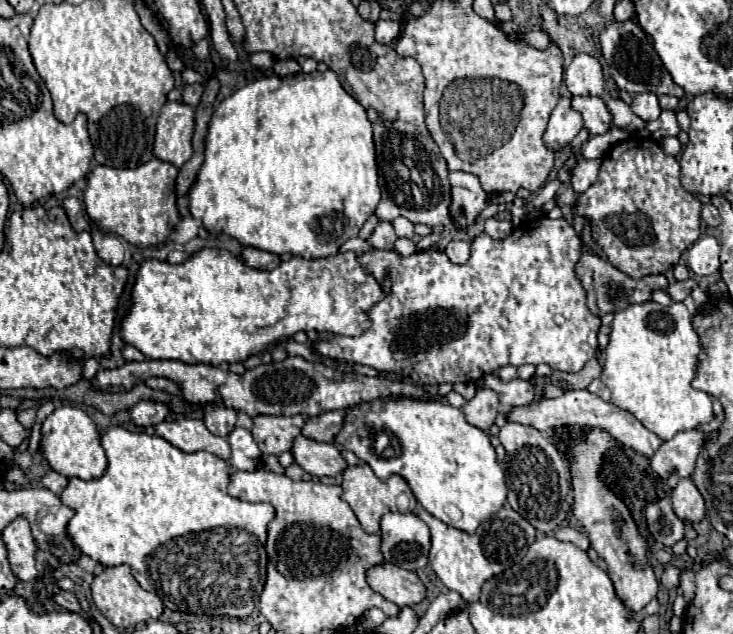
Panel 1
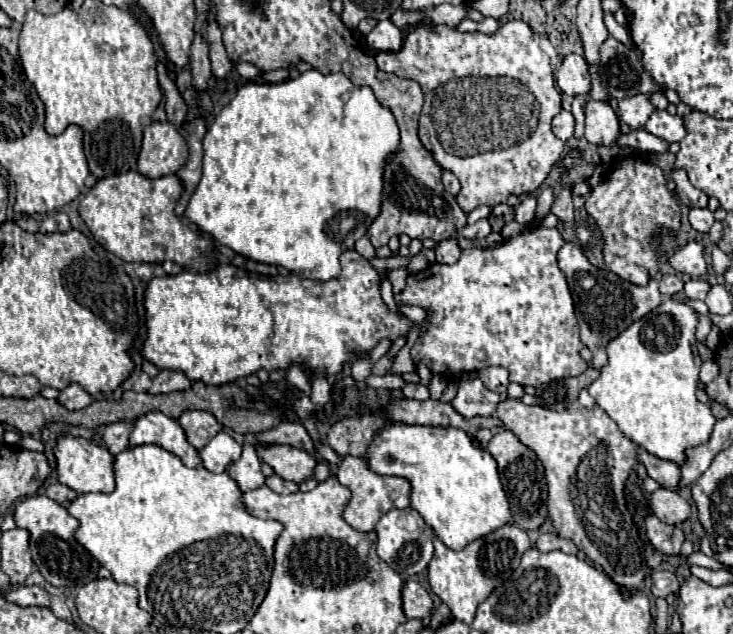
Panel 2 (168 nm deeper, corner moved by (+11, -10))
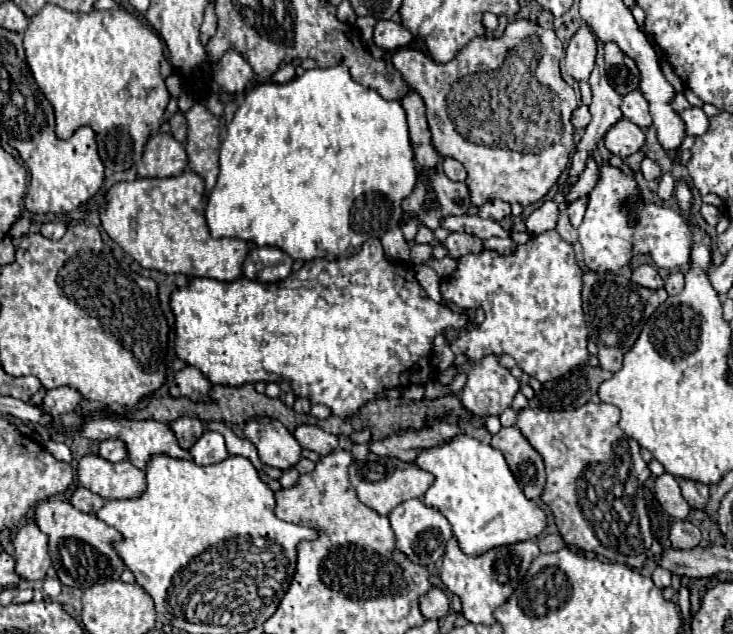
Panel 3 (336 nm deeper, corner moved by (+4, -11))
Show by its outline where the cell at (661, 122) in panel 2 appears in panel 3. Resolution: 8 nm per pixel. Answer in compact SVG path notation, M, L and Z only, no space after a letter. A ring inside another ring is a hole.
M688 108L682 112L682 118L686 122L686 132L690 136L700 136L708 130L708 116L704 114L702 108Z

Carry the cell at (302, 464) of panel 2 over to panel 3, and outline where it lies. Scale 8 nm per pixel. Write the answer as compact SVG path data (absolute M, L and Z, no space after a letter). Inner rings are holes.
M252 418L244 426L244 434L256 446L262 464L288 470L302 458L300 444L278 420Z

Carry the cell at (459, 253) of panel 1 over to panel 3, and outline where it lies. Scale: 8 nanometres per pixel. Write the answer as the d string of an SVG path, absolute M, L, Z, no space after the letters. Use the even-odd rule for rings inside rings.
M450 232L448 238L444 240L444 246L452 258L460 258L460 256L466 256L470 252L484 250L480 238L476 238L472 234L464 234L464 232Z

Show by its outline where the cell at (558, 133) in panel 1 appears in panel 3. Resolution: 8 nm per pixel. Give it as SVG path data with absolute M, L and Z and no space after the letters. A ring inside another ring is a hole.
M584 104L580 108L576 108L576 112L572 114L574 128L586 128L590 124L590 120L592 120L592 114L590 114L588 106L584 106Z

